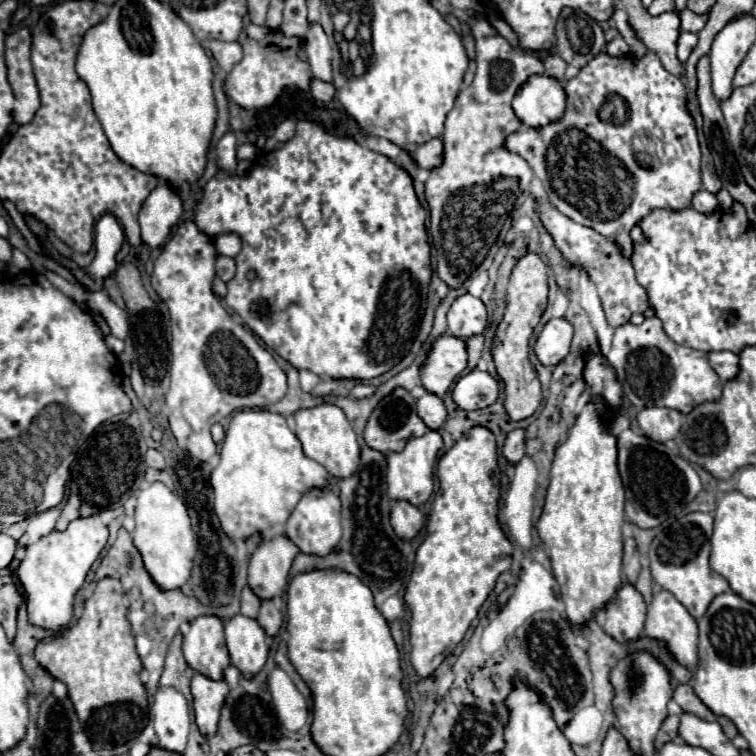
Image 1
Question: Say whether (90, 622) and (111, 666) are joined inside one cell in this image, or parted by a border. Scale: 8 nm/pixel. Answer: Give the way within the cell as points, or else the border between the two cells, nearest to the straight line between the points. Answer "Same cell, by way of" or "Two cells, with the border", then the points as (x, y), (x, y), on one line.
Same cell, by way of (99, 636), (110, 659)

